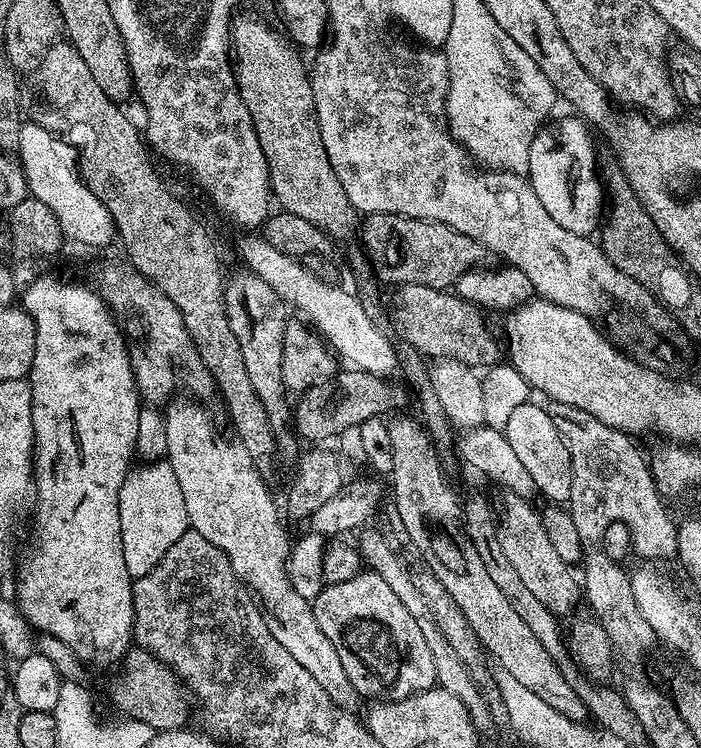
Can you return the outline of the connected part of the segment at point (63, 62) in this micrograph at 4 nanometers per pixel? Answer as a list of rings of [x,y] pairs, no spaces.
[[[67,42],[53,43],[44,53],[38,66],[27,77],[28,85],[23,85],[22,100],[26,105],[29,121],[46,130],[50,130],[60,139],[65,140],[71,148],[76,149],[80,162],[80,176],[86,182],[90,194],[106,206],[116,223],[116,236],[124,243],[124,252],[128,255],[127,263],[140,272],[155,288],[162,290],[170,302],[182,314],[186,330],[192,339],[192,345],[202,358],[205,368],[210,373],[211,383],[216,383],[220,396],[224,399],[224,408],[228,411],[228,420],[232,423],[235,439],[250,454],[250,458],[261,469],[267,470],[272,464],[272,455],[277,455],[275,434],[267,420],[267,412],[254,392],[245,363],[242,362],[241,347],[230,330],[230,319],[224,305],[226,276],[220,273],[220,256],[216,253],[216,244],[212,236],[196,221],[196,216],[164,185],[162,177],[152,165],[153,155],[145,137],[132,125],[132,120],[124,112],[119,112],[117,101],[102,94],[102,86],[94,82],[86,62]]]

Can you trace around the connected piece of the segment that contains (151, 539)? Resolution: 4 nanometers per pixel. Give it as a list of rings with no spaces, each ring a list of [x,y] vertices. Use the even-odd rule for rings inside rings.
[[[167,459],[157,460],[147,466],[133,467],[128,477],[122,482],[120,491],[120,525],[122,526],[122,554],[126,554],[126,570],[132,577],[145,576],[158,566],[158,562],[182,538],[184,532],[189,531],[186,502],[182,502],[182,489],[178,486],[178,478],[174,470],[168,465]]]

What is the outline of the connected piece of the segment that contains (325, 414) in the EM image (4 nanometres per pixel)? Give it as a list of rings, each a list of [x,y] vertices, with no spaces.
[[[359,370],[348,371],[350,372],[337,371],[336,375],[331,376],[326,382],[309,383],[304,391],[299,393],[297,400],[300,401],[297,404],[295,401],[294,404],[294,429],[301,441],[324,442],[320,440],[340,436],[351,428],[352,431],[359,429],[362,422],[375,416],[383,417],[393,410],[407,409],[404,407],[408,404],[409,389],[403,383],[394,384],[396,382],[389,382],[387,379]]]

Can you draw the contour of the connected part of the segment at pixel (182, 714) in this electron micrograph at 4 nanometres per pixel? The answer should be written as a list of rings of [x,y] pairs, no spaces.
[[[131,647],[120,673],[112,680],[112,702],[120,714],[129,720],[146,722],[156,732],[175,732],[183,729],[188,711],[194,708],[190,693],[172,669],[154,658],[144,648]]]

